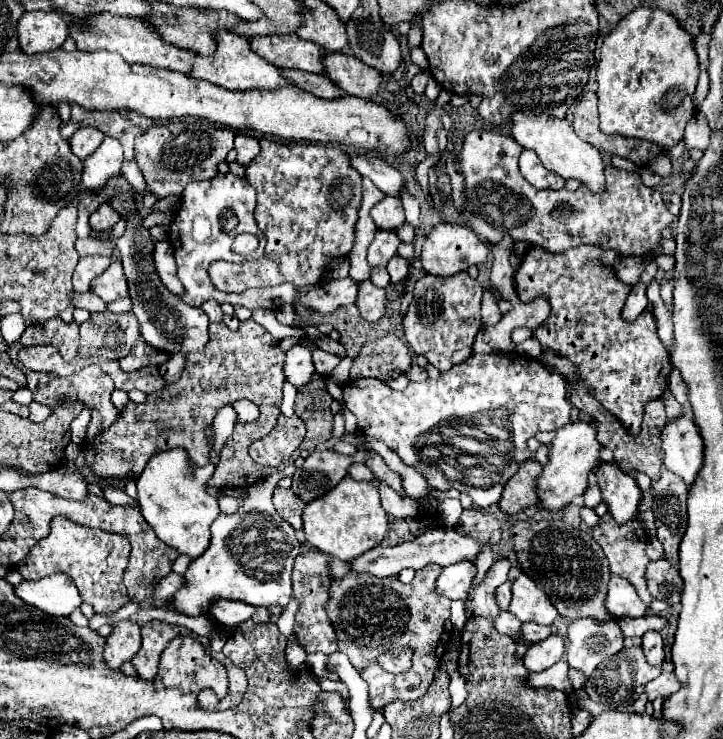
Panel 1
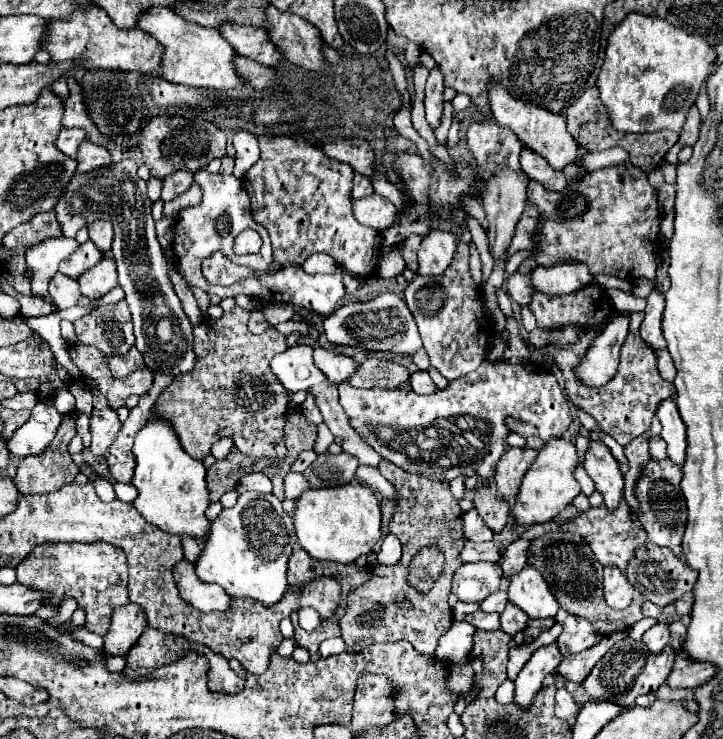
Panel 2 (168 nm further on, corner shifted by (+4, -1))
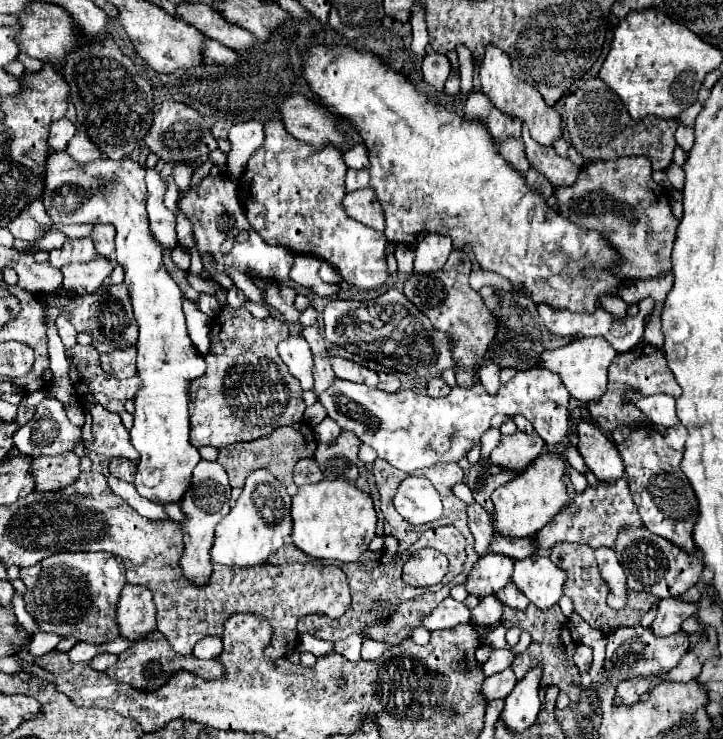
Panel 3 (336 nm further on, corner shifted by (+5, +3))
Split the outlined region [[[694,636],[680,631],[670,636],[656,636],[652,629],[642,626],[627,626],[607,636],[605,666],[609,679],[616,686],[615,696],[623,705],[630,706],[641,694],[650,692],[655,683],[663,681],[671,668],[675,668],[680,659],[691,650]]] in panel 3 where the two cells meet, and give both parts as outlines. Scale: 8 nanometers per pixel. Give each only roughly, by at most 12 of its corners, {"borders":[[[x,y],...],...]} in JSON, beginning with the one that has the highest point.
{"borders":[[[650,627],[607,636],[604,668],[615,686],[669,672],[691,650],[683,631]],[[667,671],[630,677],[617,683],[614,694],[630,706],[663,681]]]}

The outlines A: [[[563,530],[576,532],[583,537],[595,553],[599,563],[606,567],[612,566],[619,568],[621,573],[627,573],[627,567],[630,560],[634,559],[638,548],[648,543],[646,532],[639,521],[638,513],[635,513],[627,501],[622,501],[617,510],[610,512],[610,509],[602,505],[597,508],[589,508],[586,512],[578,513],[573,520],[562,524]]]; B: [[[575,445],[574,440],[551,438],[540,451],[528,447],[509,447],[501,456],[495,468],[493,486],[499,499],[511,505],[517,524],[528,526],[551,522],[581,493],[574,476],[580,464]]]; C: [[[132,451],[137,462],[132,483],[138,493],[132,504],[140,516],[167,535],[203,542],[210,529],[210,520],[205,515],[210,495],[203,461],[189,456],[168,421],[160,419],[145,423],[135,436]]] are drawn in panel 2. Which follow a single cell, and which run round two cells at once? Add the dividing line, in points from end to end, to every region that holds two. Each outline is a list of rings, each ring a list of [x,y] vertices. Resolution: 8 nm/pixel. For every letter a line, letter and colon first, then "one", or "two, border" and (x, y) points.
A: one
B: two, border (538, 451), (522, 477), (519, 491), (514, 497), (512, 505)
C: one

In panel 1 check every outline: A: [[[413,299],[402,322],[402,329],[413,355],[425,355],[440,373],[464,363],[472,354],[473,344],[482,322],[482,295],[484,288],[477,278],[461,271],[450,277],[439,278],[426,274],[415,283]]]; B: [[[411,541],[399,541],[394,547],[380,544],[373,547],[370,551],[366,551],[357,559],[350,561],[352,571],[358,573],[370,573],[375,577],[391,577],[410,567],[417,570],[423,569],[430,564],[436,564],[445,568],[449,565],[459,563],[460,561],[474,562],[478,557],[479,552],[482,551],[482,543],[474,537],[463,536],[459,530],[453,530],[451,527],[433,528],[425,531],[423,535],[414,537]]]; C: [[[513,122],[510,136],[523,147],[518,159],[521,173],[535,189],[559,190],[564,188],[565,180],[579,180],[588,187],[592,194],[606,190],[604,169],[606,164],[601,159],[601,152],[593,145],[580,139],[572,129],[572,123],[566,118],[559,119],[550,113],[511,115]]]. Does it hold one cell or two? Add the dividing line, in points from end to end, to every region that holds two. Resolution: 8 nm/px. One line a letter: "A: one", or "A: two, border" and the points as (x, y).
A: one
B: one
C: two, border (523, 148), (531, 148), (548, 170), (555, 172), (565, 179)

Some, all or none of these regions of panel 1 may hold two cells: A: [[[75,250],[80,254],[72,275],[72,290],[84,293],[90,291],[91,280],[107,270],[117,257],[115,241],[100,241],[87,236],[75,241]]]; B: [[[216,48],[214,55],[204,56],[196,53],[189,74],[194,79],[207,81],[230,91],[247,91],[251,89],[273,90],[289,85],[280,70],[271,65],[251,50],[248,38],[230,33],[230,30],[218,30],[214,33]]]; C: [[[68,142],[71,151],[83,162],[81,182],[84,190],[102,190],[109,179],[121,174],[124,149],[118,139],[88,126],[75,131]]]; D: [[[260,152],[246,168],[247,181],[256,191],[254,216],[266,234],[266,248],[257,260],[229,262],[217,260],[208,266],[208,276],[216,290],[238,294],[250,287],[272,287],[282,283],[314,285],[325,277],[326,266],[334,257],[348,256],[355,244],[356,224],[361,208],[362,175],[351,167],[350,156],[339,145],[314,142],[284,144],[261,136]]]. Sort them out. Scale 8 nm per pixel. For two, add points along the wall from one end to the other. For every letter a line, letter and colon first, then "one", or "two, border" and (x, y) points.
A: two, border (80, 256), (102, 253), (108, 254), (112, 259)
B: one
C: two, border (105, 136), (98, 147), (82, 161)
D: one

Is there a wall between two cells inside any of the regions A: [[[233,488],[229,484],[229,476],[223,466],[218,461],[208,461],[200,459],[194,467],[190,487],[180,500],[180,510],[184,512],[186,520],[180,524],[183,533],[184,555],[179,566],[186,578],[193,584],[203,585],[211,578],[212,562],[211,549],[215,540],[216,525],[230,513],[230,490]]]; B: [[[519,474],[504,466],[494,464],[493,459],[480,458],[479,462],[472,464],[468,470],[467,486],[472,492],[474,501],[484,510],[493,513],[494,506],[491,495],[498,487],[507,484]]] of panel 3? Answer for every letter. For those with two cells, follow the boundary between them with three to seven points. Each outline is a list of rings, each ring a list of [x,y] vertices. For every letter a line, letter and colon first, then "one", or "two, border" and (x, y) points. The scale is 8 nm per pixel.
A: one
B: one

